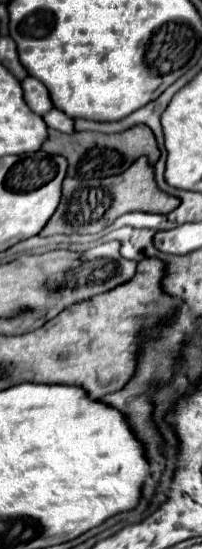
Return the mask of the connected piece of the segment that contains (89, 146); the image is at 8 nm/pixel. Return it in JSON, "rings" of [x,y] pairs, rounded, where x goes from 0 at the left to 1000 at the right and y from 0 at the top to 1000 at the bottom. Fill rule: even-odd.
{"rings":[[[663,228],[653,235],[624,235],[614,242],[455,242],[455,239],[376,239],[347,246],[317,246],[277,235],[248,235],[238,257],[208,264],[218,275],[317,282],[337,290],[337,322],[386,322],[386,326],[465,326],[465,322],[545,322],[584,319],[594,311],[624,311],[644,297],[663,297],[693,282],[723,282],[743,297],[762,301],[772,290],[792,286],[772,250],[752,235],[723,228]],[[495,271],[554,271],[554,275],[495,275]]]}

